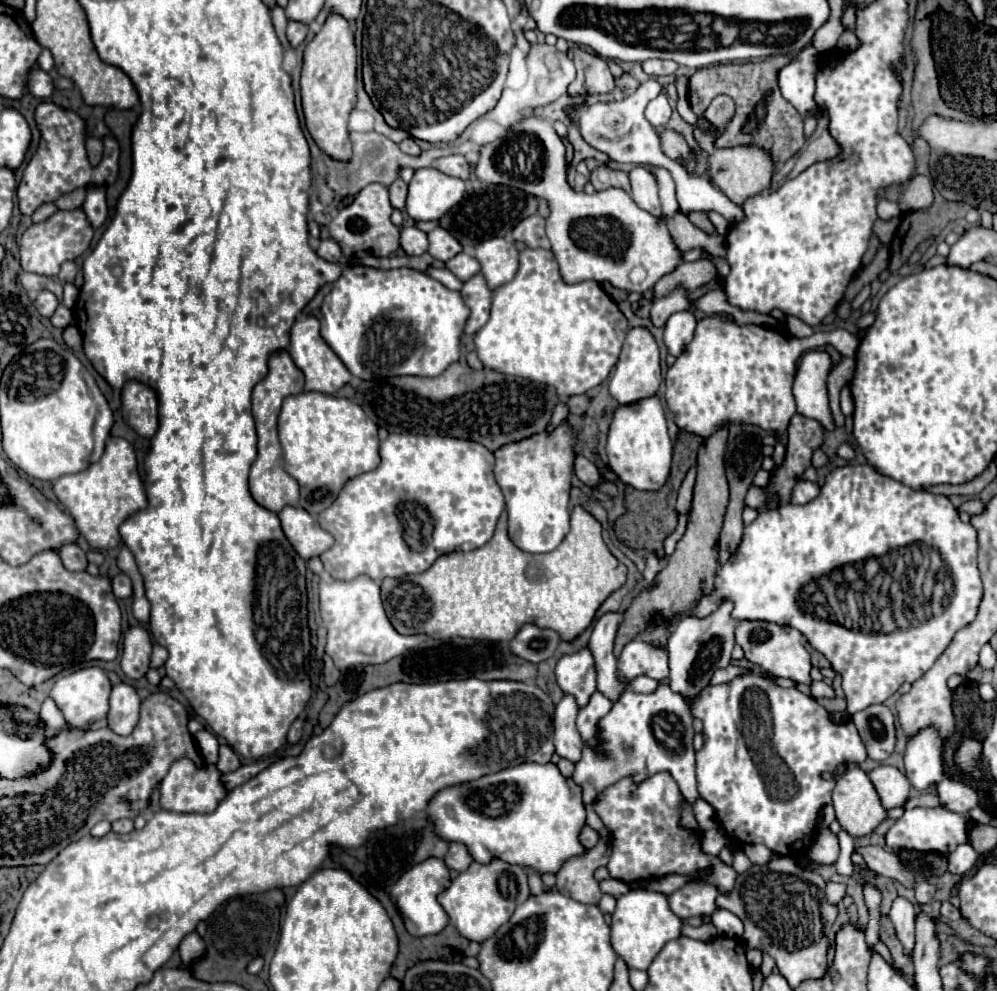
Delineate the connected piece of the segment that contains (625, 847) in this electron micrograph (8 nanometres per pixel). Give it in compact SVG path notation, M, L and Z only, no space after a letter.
M668 772L654 774L640 784L628 776L604 788L594 802L594 810L614 842L614 852L606 866L610 876L622 882L664 878L668 874L694 876L696 880L714 886L720 894L730 894L738 872L724 864L718 856L706 854L702 850L700 832L688 830L680 824L684 806L686 800Z

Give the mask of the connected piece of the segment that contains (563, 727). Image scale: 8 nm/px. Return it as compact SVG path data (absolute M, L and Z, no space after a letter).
M564 696L556 704L554 746L556 746L556 754L570 762L580 760L580 752L584 746L584 742L580 740L580 734L576 732L576 714L578 714L578 704L576 700L572 700L572 696Z

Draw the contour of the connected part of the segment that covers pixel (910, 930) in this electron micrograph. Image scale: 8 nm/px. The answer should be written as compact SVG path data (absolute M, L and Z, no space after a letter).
M898 896L892 904L890 920L896 928L898 940L900 940L902 950L904 950L906 956L912 956L912 950L914 950L914 918L916 918L916 914L914 914L912 902Z

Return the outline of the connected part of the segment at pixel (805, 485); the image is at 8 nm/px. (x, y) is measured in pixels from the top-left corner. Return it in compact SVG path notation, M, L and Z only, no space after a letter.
M800 480L800 482L796 482L796 486L794 486L794 490L792 490L790 502L792 502L792 504L806 504L806 502L814 500L814 498L818 496L818 492L820 492L818 484Z

